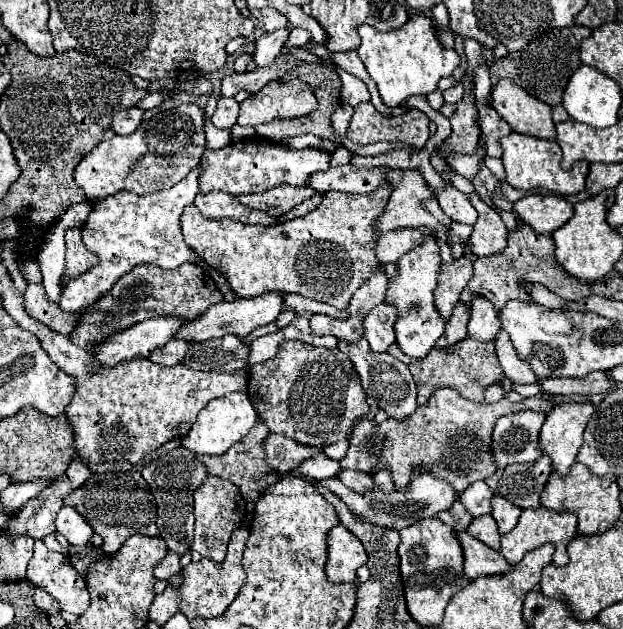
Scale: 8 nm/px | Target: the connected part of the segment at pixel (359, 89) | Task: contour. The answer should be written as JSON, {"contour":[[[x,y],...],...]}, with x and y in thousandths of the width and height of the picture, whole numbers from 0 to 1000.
{"contour":[[[541,107],[541,119],[544,119],[544,126],[547,126],[547,154],[551,154],[551,161],[554,164],[560,164],[560,167],[576,167],[576,164],[589,164],[592,157],[596,157],[596,151],[592,151],[592,141],[589,141],[589,135],[579,129],[579,126],[573,126],[570,119],[563,119],[563,116],[557,116],[554,110],[547,110],[547,107]]]}

